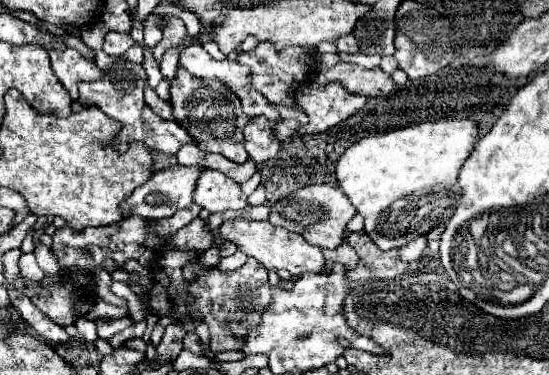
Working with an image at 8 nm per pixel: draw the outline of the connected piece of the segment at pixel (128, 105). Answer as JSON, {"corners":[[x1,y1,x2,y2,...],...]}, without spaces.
{"corners":[[119,59,117,61,117,71,109,71,105,73,105,77,101,81,95,81,95,83,81,83,81,99,85,99,83,103,89,101,89,105,97,105,103,113,107,113,109,117,121,121,125,127,121,129,123,133,119,133,119,141,121,143,127,143,127,141,141,141,145,143,149,149,153,151,159,151,159,153,165,153,169,157,177,155,177,151,181,149,181,145,185,143,195,143,193,137,175,121,167,121,167,119,161,119,157,113,153,113,145,99,143,99,143,89,145,89,145,83,147,83,147,75,143,71,141,65,137,63,131,63,131,61,125,61,125,59]]}

